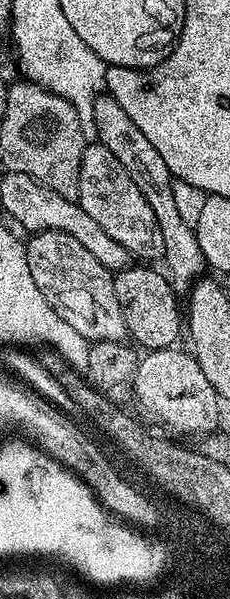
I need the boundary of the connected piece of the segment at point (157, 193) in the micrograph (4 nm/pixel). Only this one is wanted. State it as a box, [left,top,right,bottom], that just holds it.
[95,94,207,294]

